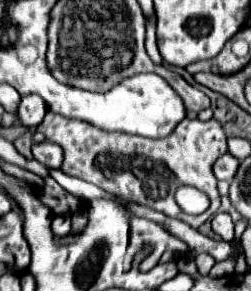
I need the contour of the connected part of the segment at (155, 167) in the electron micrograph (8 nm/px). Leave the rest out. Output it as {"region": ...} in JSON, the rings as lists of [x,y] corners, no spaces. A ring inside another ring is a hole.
{"region":[[[47,111],[37,131],[41,131],[47,137],[47,141],[53,141],[63,147],[65,161],[61,169],[67,175],[95,183],[103,191],[115,193],[125,201],[145,205],[151,209],[161,209],[161,213],[165,213],[167,217],[181,219],[195,229],[201,223],[209,221],[221,205],[217,179],[213,175],[213,163],[227,153],[227,135],[217,119],[211,121],[185,119],[175,129],[175,133],[163,139],[147,139],[139,135],[101,131],[87,121],[67,119],[59,113]],[[181,185],[193,185],[199,191],[207,193],[211,199],[211,207],[203,215],[183,213],[173,197],[177,187]]]}

